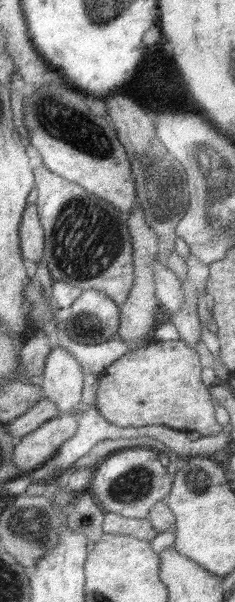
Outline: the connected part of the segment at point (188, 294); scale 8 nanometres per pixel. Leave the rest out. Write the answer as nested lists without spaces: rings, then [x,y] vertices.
[[[190,255],[186,259],[186,279],[180,281],[186,303],[180,309],[180,313],[172,313],[170,317],[170,323],[178,331],[180,341],[186,343],[188,347],[196,347],[196,343],[200,341],[202,329],[200,329],[200,317],[196,313],[196,297],[200,297],[200,293],[206,293],[208,277],[210,277],[208,265],[202,265],[196,257]]]

